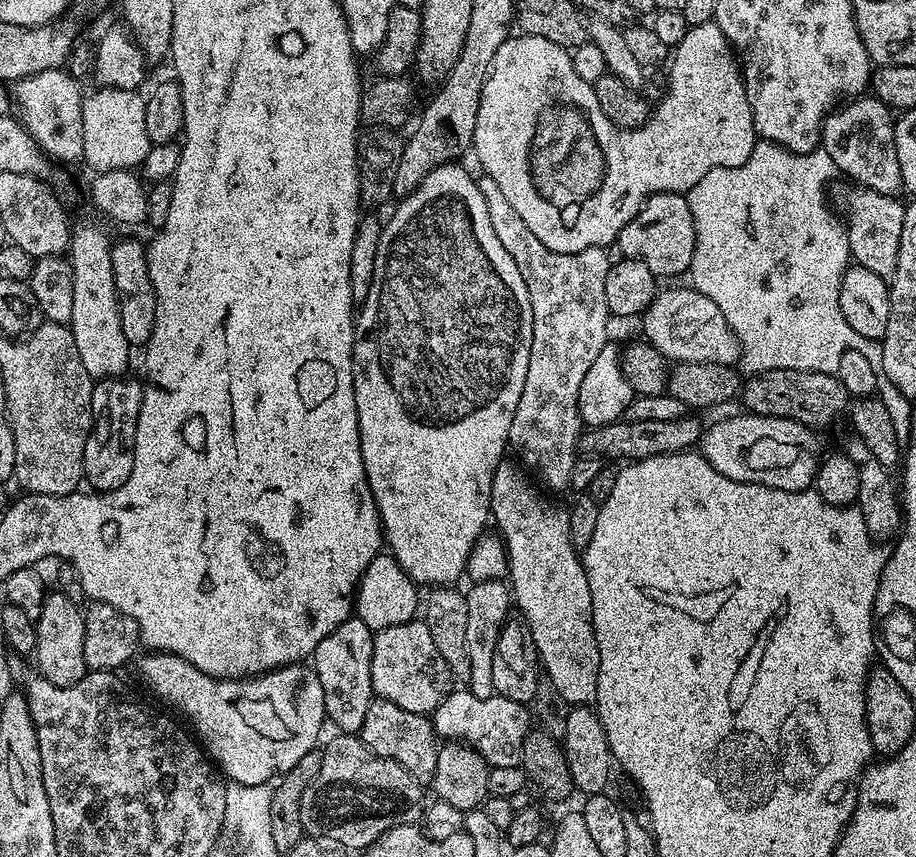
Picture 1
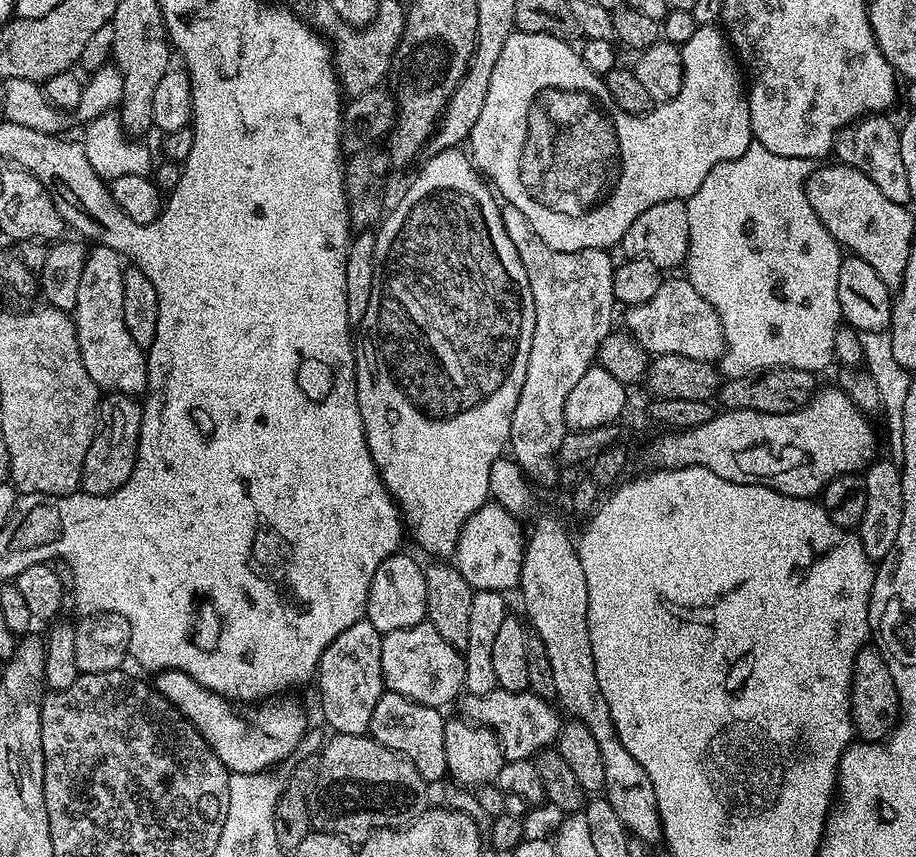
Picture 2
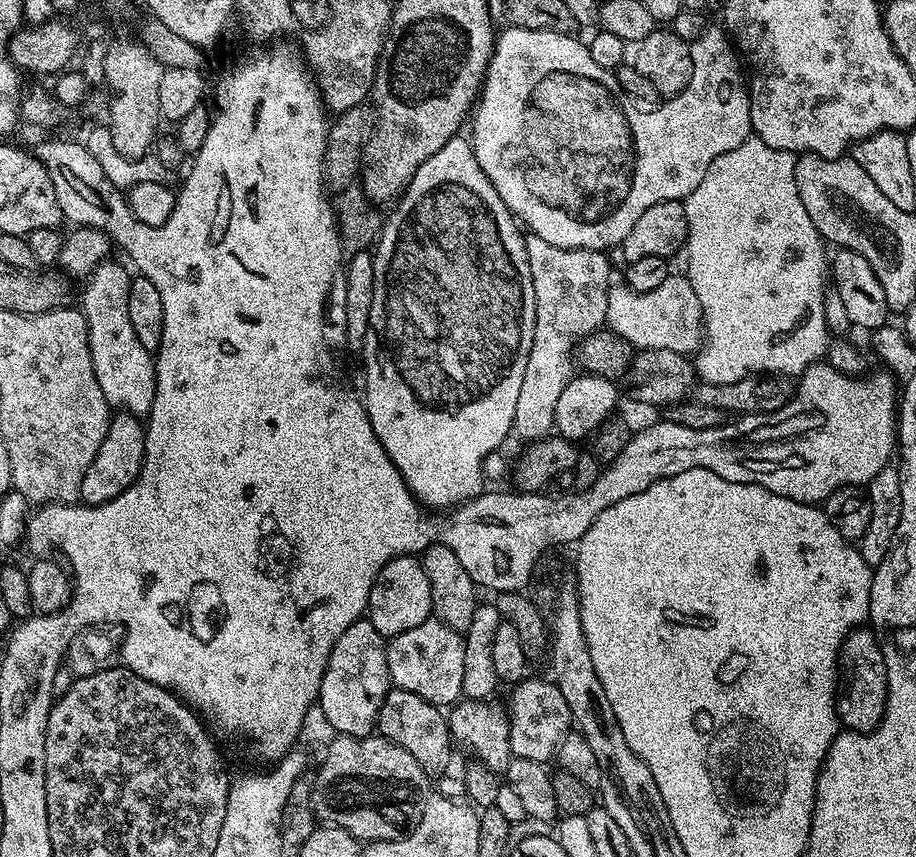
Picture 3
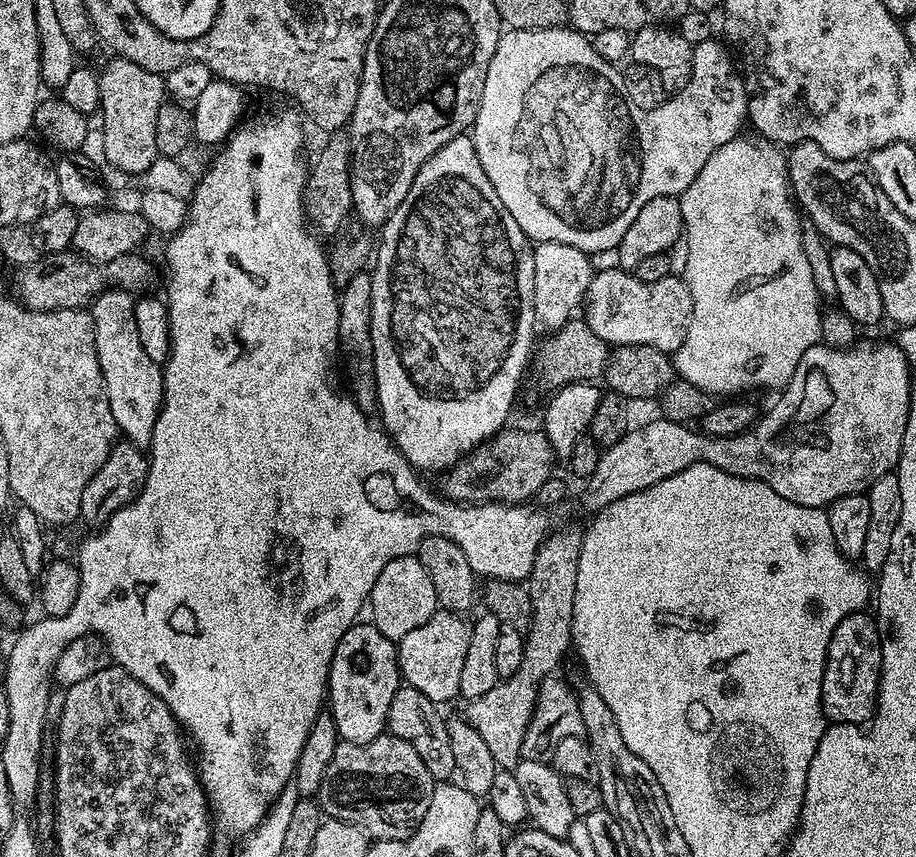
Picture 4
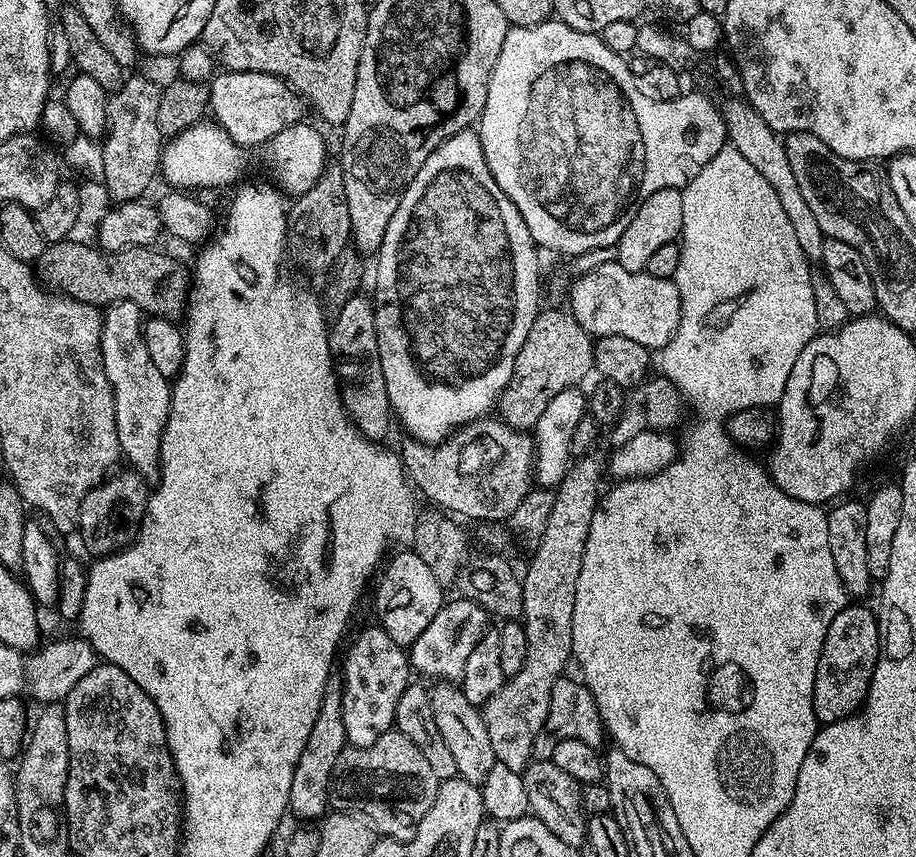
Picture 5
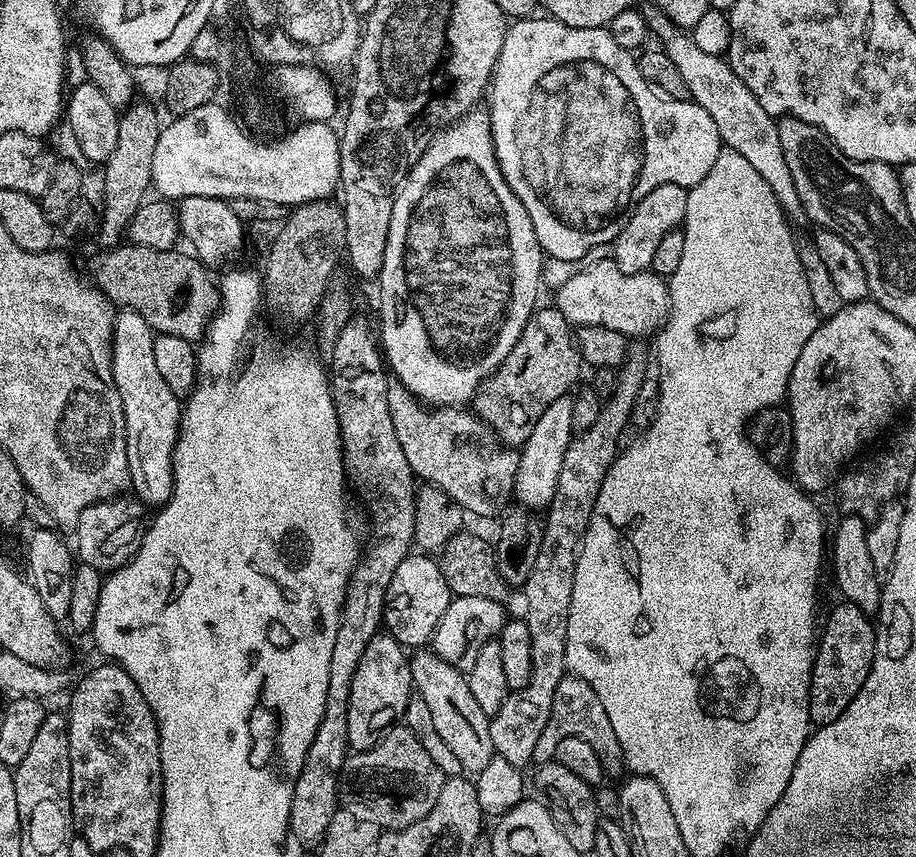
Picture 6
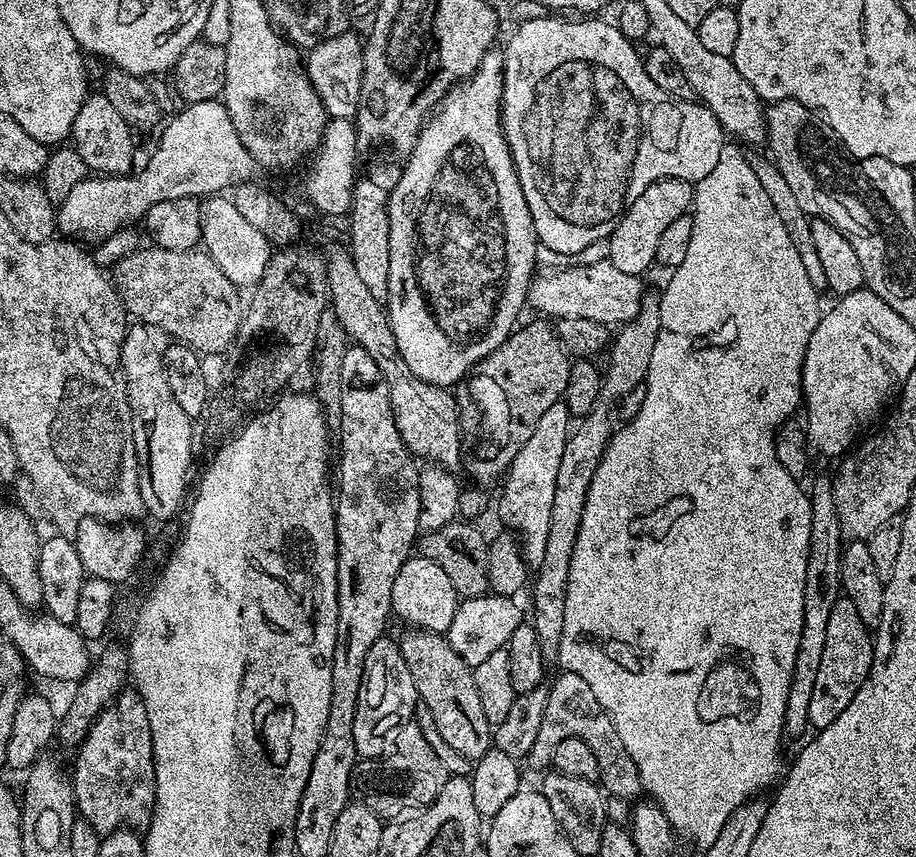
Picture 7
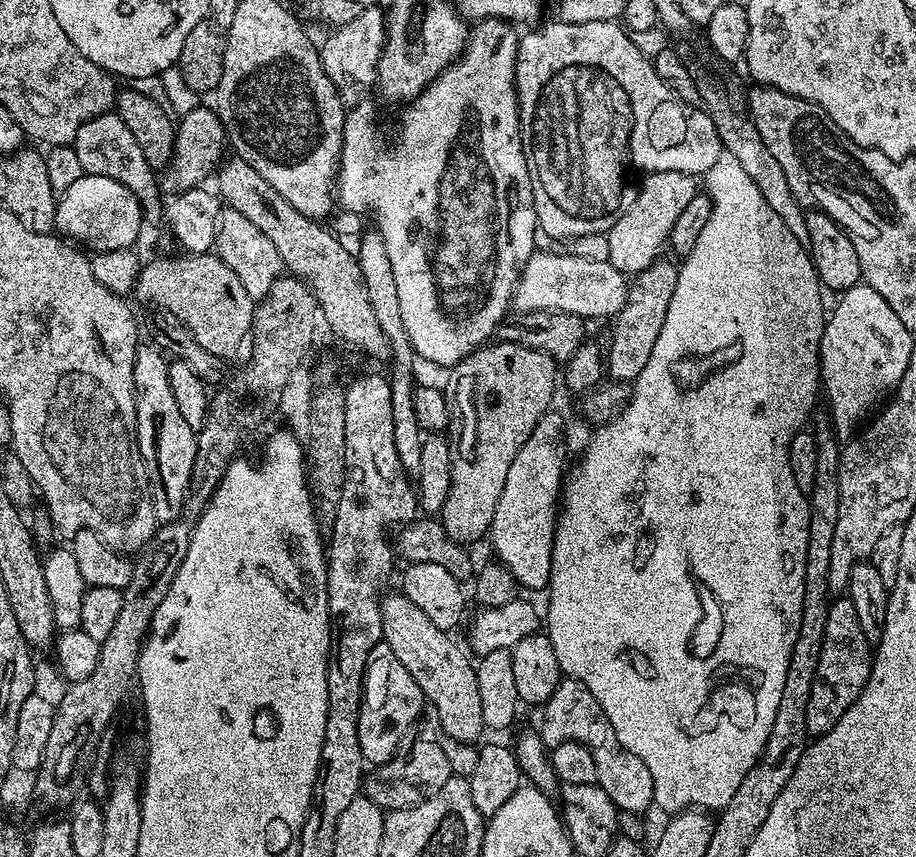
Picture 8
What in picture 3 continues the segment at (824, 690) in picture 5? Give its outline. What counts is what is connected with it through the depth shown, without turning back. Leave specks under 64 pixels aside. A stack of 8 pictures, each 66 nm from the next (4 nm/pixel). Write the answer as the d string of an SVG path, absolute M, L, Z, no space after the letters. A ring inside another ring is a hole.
M861 626L854 629L840 648L838 661L838 691L834 697L836 715L850 732L873 732L880 725L886 710L888 679L880 641L873 629Z

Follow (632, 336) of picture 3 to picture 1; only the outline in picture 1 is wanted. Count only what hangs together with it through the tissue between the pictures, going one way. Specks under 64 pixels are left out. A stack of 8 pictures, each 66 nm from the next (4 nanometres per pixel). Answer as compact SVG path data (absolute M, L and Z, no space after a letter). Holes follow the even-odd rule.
M691 286L657 291L651 306L642 313L643 320L643 339L654 345L670 362L735 365L741 359L740 339L734 334L730 322L726 322L722 310Z

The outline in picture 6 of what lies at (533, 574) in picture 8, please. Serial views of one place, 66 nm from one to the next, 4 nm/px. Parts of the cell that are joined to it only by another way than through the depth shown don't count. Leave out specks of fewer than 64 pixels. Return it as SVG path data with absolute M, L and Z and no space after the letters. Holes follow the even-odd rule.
M571 395L554 398L550 406L546 406L542 418L534 430L530 430L530 438L519 449L520 462L516 475L514 500L524 510L544 510L554 498L554 490L558 486L558 474L562 470L562 458L570 446L572 437L572 419L574 418L574 399Z

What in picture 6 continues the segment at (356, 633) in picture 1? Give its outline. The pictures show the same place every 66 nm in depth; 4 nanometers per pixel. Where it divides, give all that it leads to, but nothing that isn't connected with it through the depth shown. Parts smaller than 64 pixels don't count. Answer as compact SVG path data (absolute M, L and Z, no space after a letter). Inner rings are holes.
M378 634L362 653L358 670L354 670L354 682L350 684L350 706L346 714L349 749L352 752L370 750L403 717L413 696L409 653L393 636Z

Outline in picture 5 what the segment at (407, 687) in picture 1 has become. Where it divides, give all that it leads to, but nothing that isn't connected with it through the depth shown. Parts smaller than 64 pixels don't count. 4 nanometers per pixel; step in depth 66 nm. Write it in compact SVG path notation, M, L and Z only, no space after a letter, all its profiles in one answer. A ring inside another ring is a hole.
M449 599L441 606L438 614L434 614L430 626L426 626L426 630L422 630L422 634L410 646L411 667L429 676L432 682L461 680L466 670L466 658L470 658L470 650L478 646L489 627L490 617L485 609L479 608L473 600L455 599Z

